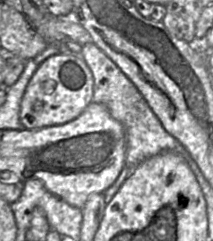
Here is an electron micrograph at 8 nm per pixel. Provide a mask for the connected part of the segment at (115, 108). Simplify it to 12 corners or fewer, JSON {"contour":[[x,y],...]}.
{"contour":[[93,41],[82,58],[92,101],[126,131],[125,166],[106,205],[147,158],[193,159],[135,85]]}

